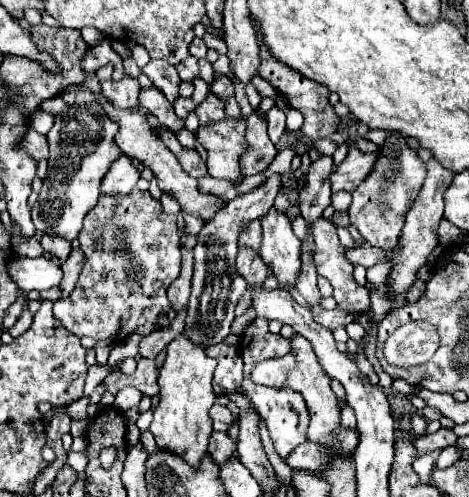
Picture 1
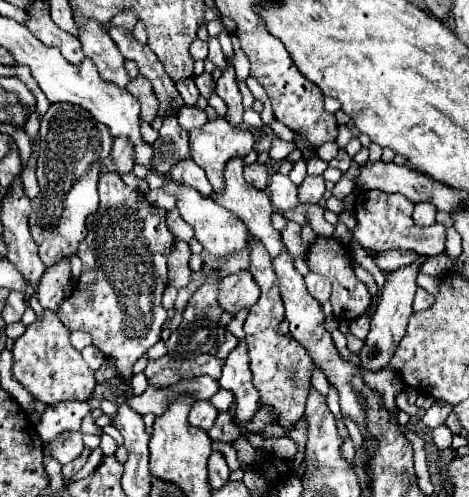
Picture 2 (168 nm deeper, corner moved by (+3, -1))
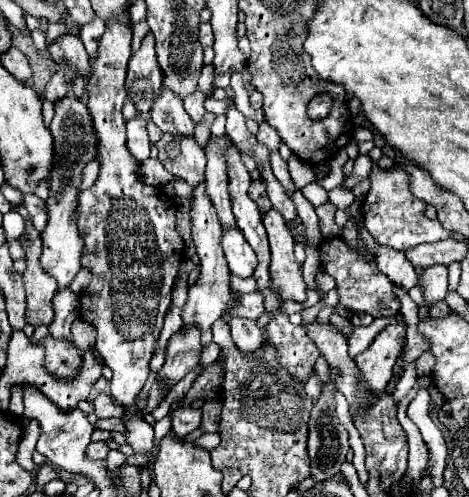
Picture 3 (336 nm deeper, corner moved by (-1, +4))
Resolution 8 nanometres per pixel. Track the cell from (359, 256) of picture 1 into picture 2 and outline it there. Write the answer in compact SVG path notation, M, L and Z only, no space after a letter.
M385 251L377 257L377 267L379 269L401 269L407 265L413 265L417 261L415 253L407 253L407 251Z

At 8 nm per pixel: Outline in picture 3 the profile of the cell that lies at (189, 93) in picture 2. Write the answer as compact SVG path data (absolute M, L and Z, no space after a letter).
M195 90L193 94L189 94L189 96L183 100L185 110L187 110L187 114L191 116L191 120L193 120L193 122L199 122L199 120L201 120L201 116L205 114L203 102L205 102L205 94L203 94L201 90Z

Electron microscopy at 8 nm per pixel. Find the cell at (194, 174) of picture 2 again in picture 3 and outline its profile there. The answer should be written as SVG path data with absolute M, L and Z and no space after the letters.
M205 182L193 186L193 198L191 198L191 236L193 236L193 244L197 246L197 254L201 258L201 274L199 280L195 282L197 290L191 288L189 290L189 298L183 306L183 324L199 324L201 328L201 336L203 336L203 346L207 346L211 342L211 326L217 318L223 316L223 312L227 310L229 302L231 302L231 288L229 288L229 268L223 256L223 250L219 248L219 236L221 236L221 224L219 224L219 216L215 212L215 206L209 198L209 194L205 194Z

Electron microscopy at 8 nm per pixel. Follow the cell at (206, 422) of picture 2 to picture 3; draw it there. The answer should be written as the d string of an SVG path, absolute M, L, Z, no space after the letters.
M193 406L177 408L173 410L173 430L179 432L179 436L185 436L201 426L201 418L203 418L201 408L193 408Z

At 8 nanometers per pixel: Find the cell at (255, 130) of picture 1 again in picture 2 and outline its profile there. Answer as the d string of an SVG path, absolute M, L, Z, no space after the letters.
M253 163L245 167L245 179L249 185L253 185L255 189L265 191L267 189L267 167L261 163Z

